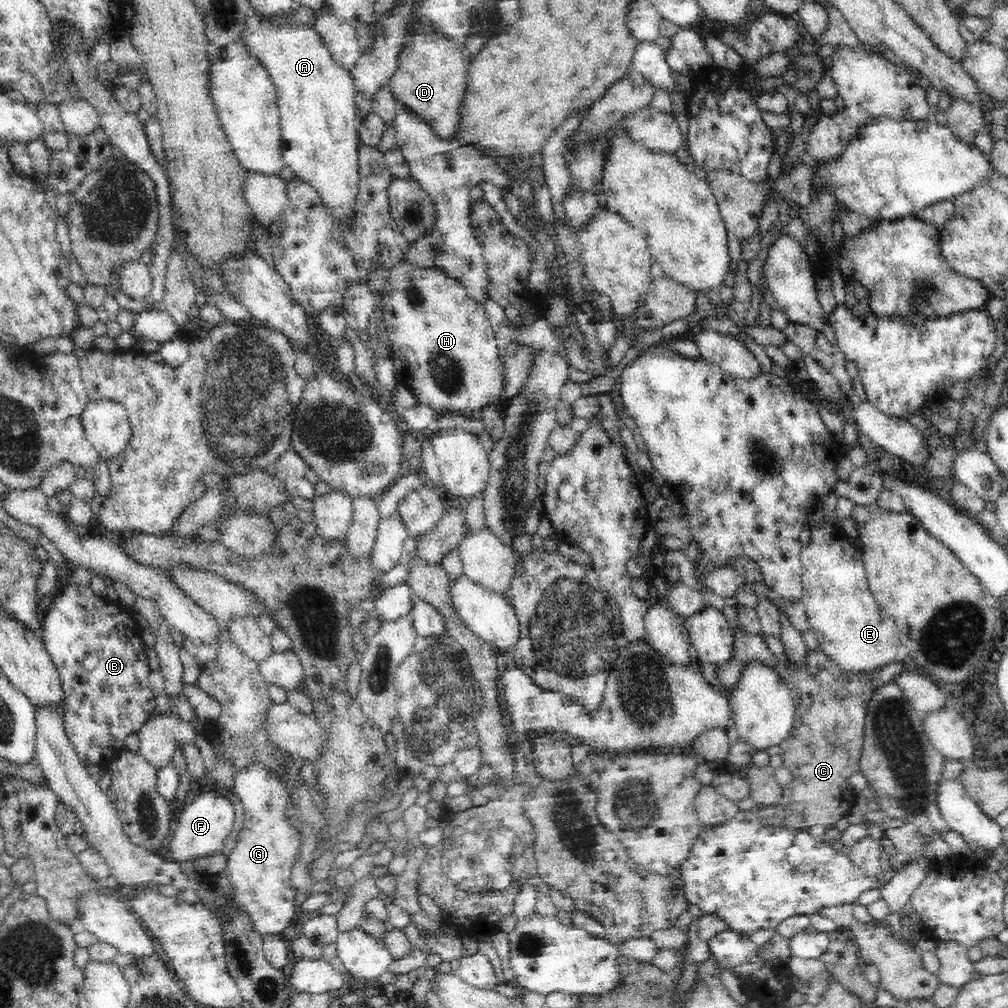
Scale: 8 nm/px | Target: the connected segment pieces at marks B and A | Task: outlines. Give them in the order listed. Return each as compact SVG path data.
M75 578L68 586L58 588L43 607L46 617L42 639L62 681L65 694L62 719L67 736L85 765L104 767L114 761L125 747L126 736L138 732L144 720L156 712L156 696L148 681L148 674L153 670L148 665L146 646L141 637L143 629L131 609L122 607L118 601L98 598L90 586L76 584Z
M286 19L260 20L259 28L246 28L240 41L249 46L253 54L270 73L278 93L278 106L282 125L282 154L285 166L298 179L308 183L318 193L324 207L332 213L334 224L344 231L355 229L355 202L359 187L359 142L358 127L361 119L356 114L356 89L352 75L338 66L330 51L322 45L318 33L308 24L292 24Z

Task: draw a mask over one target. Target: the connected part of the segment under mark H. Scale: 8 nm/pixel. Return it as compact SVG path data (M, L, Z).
M402 258L400 262L392 264L388 268L387 288L383 296L384 321L387 328L389 340L392 341L390 358L396 366L396 375L400 379L400 385L410 389L418 403L426 404L436 414L450 415L450 412L456 412L456 415L468 415L468 412L481 412L487 405L496 405L500 403L503 397L503 372L504 368L501 360L499 360L498 346L493 323L486 317L485 310L482 305L472 299L468 294L465 286L461 285L458 279L452 278L442 268L436 266L418 266Z

